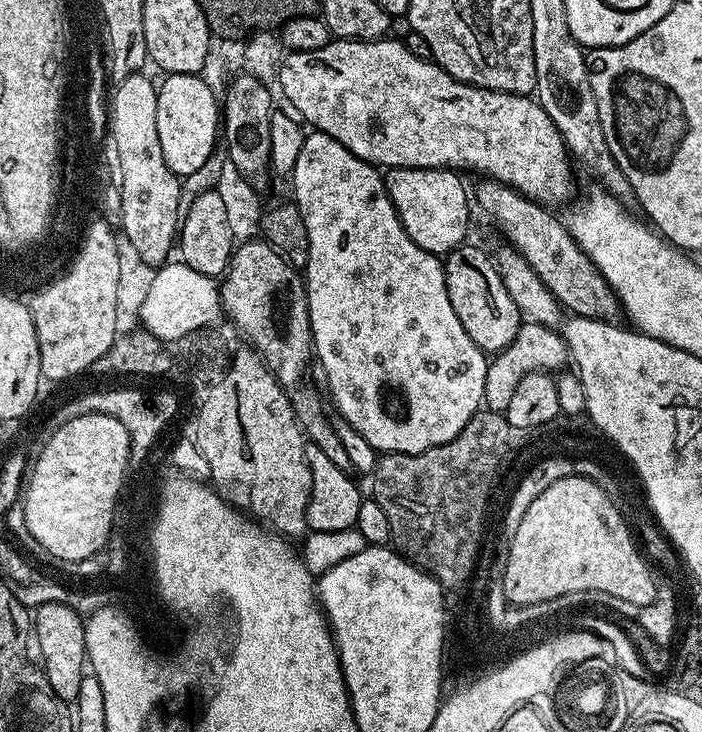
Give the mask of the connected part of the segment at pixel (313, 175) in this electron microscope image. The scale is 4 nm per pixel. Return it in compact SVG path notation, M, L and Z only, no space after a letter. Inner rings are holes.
M309 131L302 142L302 154L298 154L298 162L294 162L294 170L290 183L296 187L294 203L299 208L302 218L306 222L306 230L310 238L310 254L308 267L303 269L302 275L308 289L308 313L312 327L312 347L315 359L320 360L324 367L324 376L328 379L328 388L332 391L332 400L340 411L339 419L349 424L370 446L376 448L377 453L385 452L421 452L430 450L439 444L453 440L470 422L474 413L481 411L484 403L484 387L486 386L486 370L489 357L462 330L462 322L458 322L458 314L454 314L454 306L450 306L450 294L446 290L443 259L418 246L406 234L398 214L388 197L384 185L384 178L379 167L358 159L354 154L324 132Z

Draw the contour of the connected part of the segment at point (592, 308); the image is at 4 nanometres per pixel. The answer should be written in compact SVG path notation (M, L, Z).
M484 178L480 182L476 192L474 188L475 207L477 204L500 227L501 232L512 242L511 247L520 253L520 257L550 289L561 309L578 316L591 316L593 320L609 322L615 321L616 315L621 315L620 299L616 291L578 246L576 239L568 233L563 219L552 213L555 211L500 181Z

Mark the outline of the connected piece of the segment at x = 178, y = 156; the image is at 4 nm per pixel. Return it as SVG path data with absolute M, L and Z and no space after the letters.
M168 74L163 79L156 90L158 142L162 142L162 158L166 158L166 166L170 166L174 175L183 178L194 174L216 148L222 128L222 108L200 74Z

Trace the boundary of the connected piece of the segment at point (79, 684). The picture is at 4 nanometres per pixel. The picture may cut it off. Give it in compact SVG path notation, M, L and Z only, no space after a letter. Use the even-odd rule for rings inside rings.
M45 603L35 609L33 617L34 638L38 640L44 658L42 667L55 694L67 704L73 703L84 687L87 652L85 650L85 621L81 613L69 603Z

